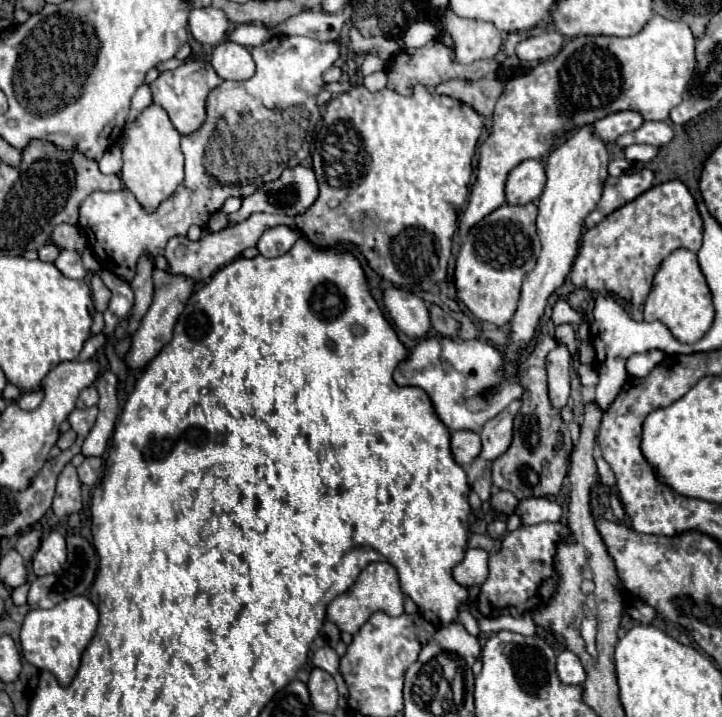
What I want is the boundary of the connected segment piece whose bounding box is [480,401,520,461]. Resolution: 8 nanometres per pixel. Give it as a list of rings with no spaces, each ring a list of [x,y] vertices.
[[[520,401],[510,403],[500,415],[496,415],[494,419],[490,419],[484,427],[482,427],[482,459],[494,461],[498,455],[502,455],[506,451],[506,447],[510,447],[512,441],[512,419],[516,415],[520,407]]]

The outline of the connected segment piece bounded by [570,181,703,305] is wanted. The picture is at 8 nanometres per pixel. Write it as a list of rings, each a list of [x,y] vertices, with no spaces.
[[[666,181],[610,213],[582,235],[570,281],[578,289],[610,291],[628,303],[642,305],[660,263],[680,247],[696,253],[702,239],[703,221],[688,187],[682,181]]]

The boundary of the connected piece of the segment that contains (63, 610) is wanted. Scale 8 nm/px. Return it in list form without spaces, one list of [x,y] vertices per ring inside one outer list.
[[[84,595],[70,597],[52,609],[28,611],[28,615],[22,623],[22,629],[20,629],[22,655],[34,667],[54,673],[58,683],[62,683],[62,687],[66,687],[72,683],[72,679],[80,667],[82,653],[88,647],[90,639],[94,637],[96,627],[98,627],[98,609]]]

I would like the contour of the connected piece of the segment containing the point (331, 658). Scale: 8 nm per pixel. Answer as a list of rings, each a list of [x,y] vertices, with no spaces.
[[[322,647],[312,655],[312,663],[324,671],[328,671],[330,675],[336,675],[340,669],[340,657],[336,655],[336,651],[332,647]]]

